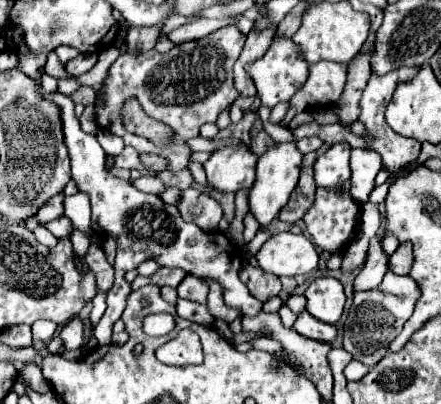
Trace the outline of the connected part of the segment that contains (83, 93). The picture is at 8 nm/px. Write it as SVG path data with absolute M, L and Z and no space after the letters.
M86 86L79 88L76 92L74 92L70 98L74 101L75 104L82 104L85 107L94 104L96 101L96 94L94 90L88 88Z

